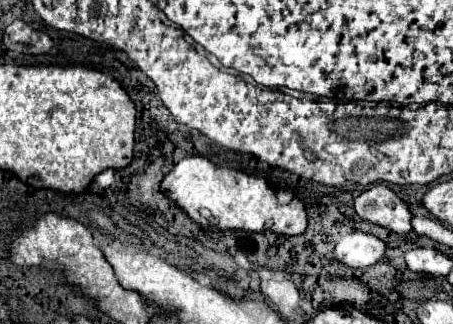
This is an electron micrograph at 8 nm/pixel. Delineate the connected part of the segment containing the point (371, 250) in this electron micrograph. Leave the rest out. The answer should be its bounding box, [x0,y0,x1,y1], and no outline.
[334,232,386,268]

